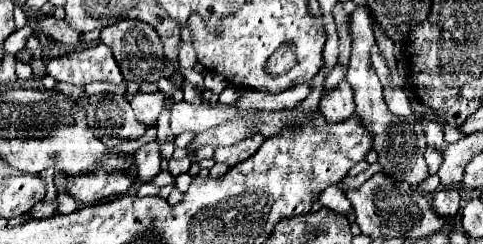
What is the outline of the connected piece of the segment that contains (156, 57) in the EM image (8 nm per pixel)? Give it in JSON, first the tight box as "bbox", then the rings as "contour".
{"bbox":[101,19,165,83],"contour":[[[133,19],[119,21],[119,23],[109,25],[109,27],[105,27],[101,31],[101,41],[111,47],[113,55],[115,55],[115,61],[117,61],[125,81],[137,81],[137,83],[149,81],[149,83],[155,83],[155,81],[161,79],[163,69],[165,69],[163,43],[157,37],[157,33],[153,31],[153,27],[149,27],[147,23],[133,21]]]}

